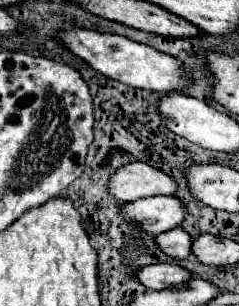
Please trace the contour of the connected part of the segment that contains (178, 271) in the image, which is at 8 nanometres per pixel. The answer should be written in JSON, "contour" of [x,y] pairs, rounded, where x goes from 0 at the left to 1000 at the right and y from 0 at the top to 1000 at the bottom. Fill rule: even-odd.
{"contour":[[[644,863],[611,869],[577,889],[577,915],[619,941],[619,948],[695,948],[711,935],[745,928],[787,928],[812,902],[736,863]]]}

